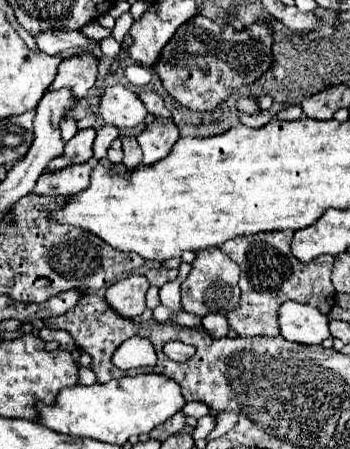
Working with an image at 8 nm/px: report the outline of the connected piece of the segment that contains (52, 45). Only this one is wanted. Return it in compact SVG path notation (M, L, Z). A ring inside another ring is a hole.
M72 30L72 32L46 32L46 34L38 34L34 36L38 48L50 56L60 54L60 50L68 50L68 48L98 48L100 42L88 38L86 34L82 34L82 30Z

